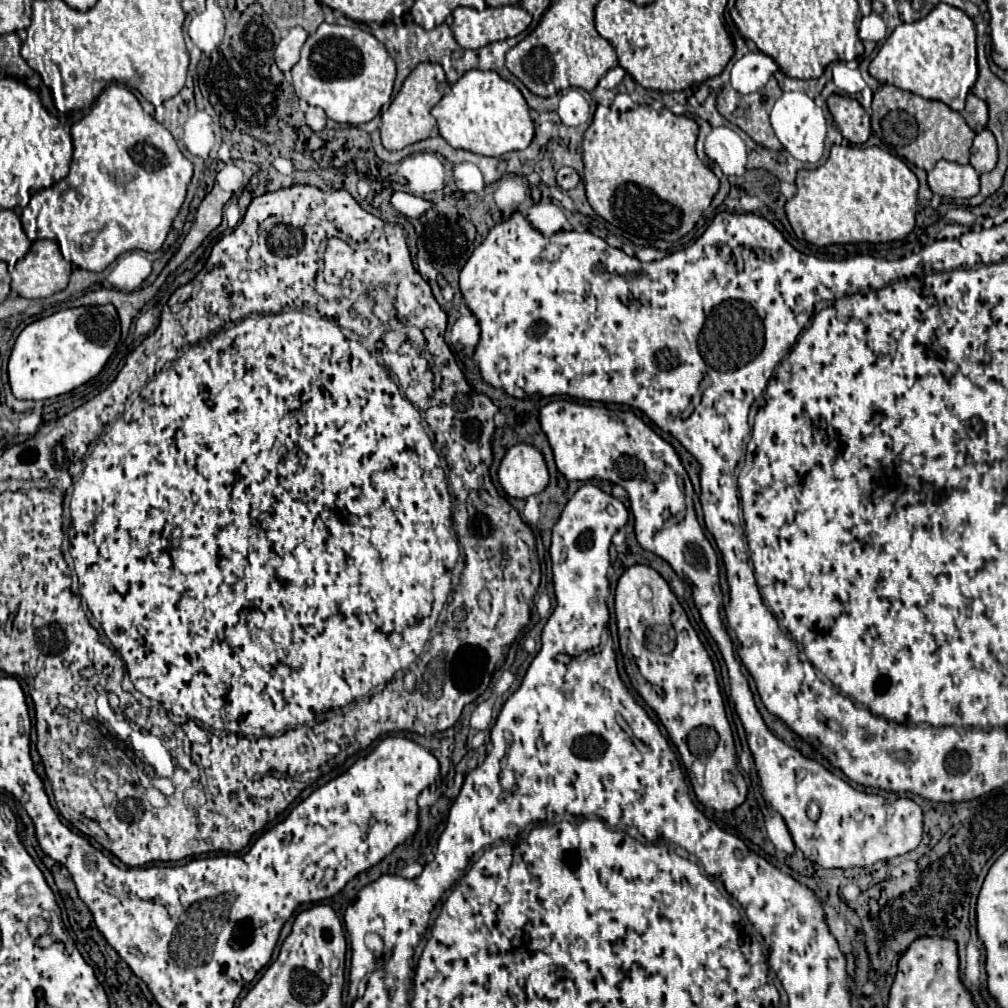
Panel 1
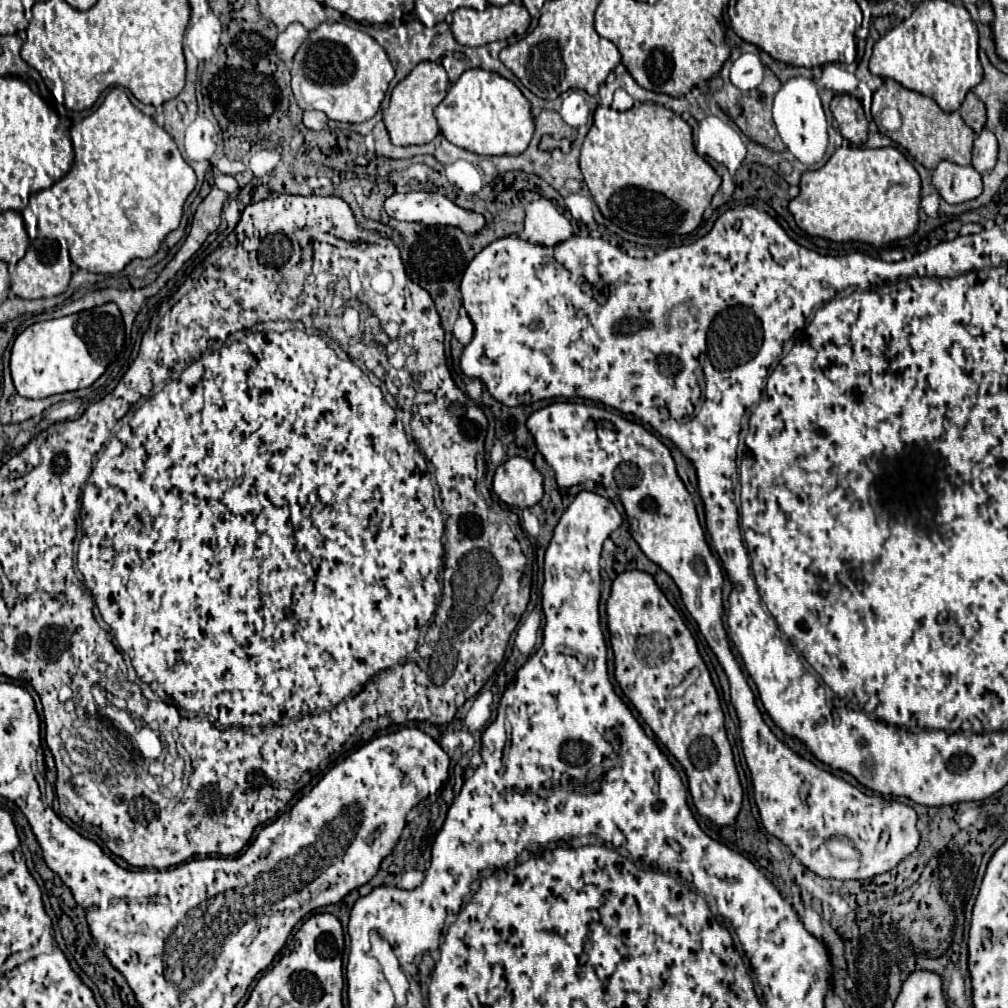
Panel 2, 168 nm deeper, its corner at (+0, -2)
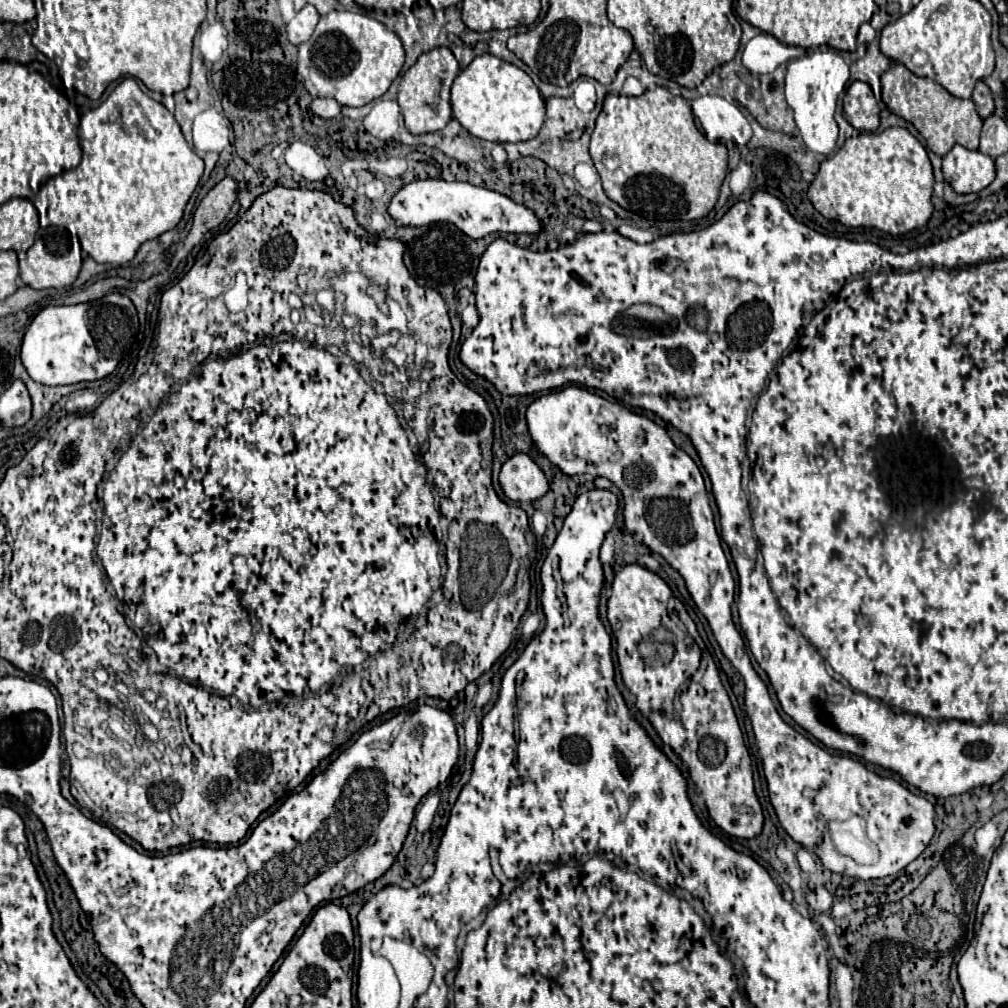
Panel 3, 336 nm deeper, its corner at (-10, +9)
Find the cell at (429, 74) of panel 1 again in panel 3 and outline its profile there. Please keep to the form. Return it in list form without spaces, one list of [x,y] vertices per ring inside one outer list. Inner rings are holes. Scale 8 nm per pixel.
[[[433,48],[419,56],[419,60],[401,76],[397,102],[405,118],[405,126],[411,134],[427,134],[441,130],[451,118],[449,88],[459,74],[459,64],[449,48]]]

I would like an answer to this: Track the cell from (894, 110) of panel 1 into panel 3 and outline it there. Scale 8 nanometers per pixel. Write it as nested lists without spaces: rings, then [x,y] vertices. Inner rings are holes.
[[[893,64],[883,76],[881,76],[882,101],[887,108],[911,122],[919,134],[925,138],[927,148],[933,150],[939,156],[945,156],[953,144],[961,144],[967,150],[979,148],[979,134],[983,120],[979,118],[973,100],[963,100],[957,96],[951,96],[943,86],[939,86],[931,78],[915,76],[909,72],[903,64]]]

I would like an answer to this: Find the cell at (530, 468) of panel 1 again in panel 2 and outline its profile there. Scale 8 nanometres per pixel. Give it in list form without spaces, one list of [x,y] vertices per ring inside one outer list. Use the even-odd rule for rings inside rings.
[[[525,457],[501,463],[493,477],[493,491],[509,507],[529,509],[543,497],[543,475]]]

